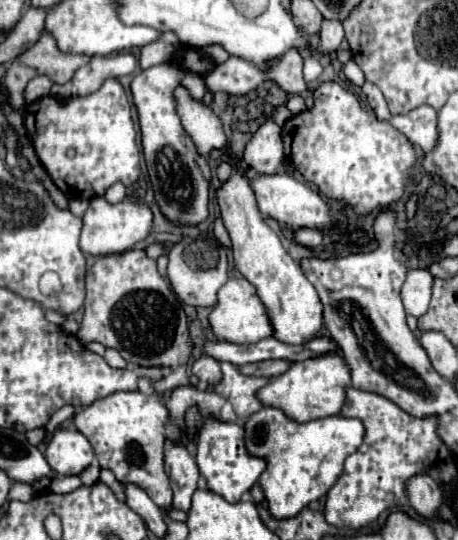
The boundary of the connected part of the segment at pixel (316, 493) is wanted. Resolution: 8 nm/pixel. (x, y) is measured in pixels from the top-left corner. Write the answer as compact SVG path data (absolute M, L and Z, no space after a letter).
M265 406L245 422L245 444L253 456L267 460L267 472L261 474L259 482L269 504L269 512L277 520L297 516L301 508L319 500L337 482L343 462L353 454L365 436L363 422L359 418L329 416L311 422L289 420L279 408Z

